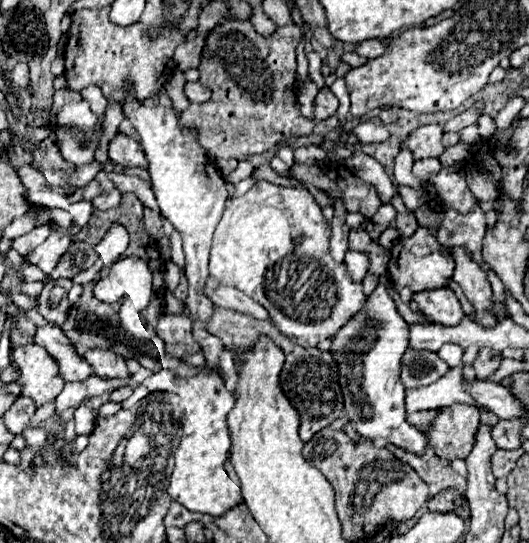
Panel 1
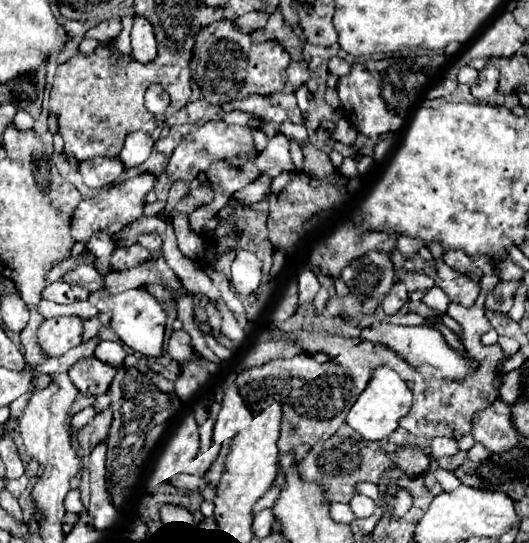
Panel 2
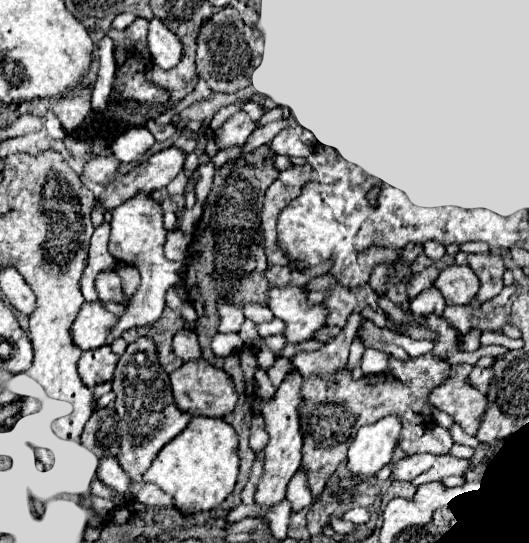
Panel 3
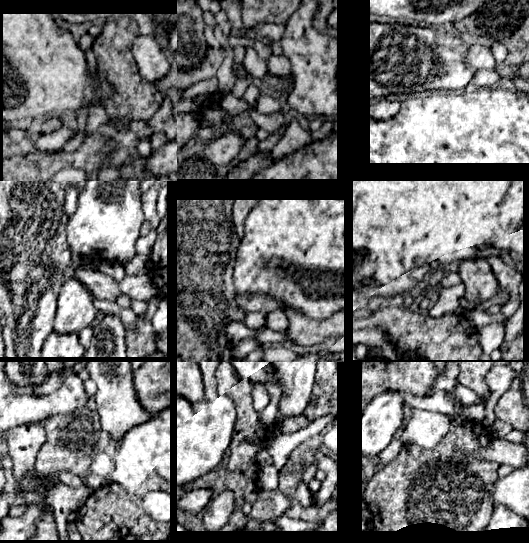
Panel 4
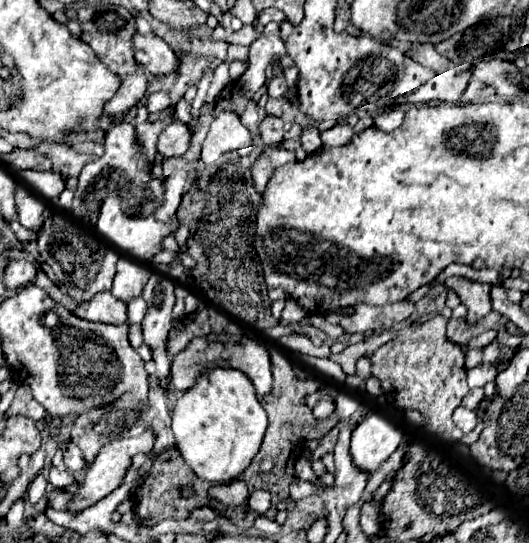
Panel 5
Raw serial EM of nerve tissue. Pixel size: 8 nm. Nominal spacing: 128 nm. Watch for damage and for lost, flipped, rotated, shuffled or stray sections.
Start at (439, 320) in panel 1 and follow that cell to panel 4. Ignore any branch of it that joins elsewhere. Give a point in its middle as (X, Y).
(481, 284)

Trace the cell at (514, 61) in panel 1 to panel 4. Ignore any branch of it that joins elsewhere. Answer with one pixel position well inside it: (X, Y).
(484, 79)

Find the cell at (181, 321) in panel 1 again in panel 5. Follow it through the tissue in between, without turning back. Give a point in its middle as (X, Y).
(215, 351)

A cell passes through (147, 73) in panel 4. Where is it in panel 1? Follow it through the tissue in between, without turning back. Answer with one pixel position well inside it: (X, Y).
(127, 9)

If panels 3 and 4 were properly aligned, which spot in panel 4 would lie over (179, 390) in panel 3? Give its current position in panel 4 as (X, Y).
(150, 383)

